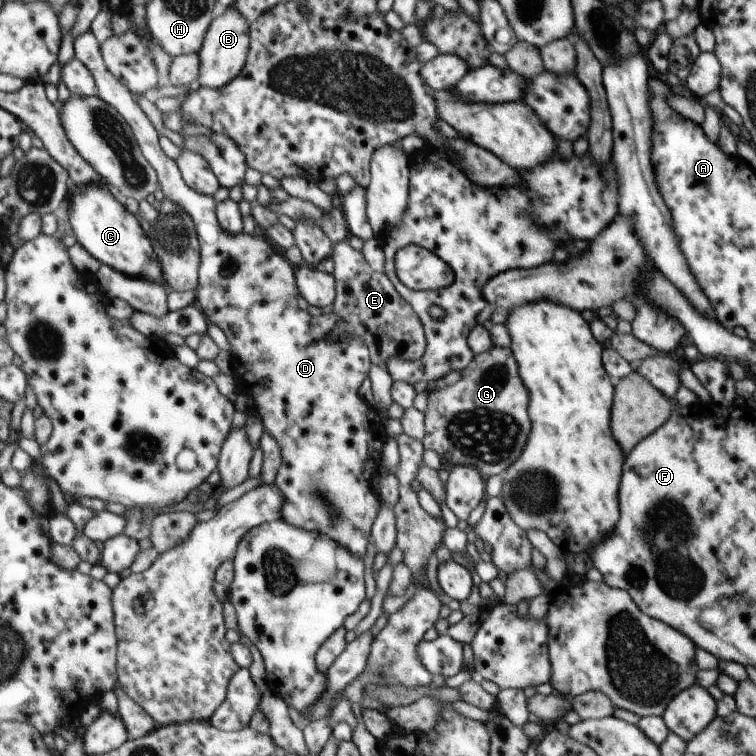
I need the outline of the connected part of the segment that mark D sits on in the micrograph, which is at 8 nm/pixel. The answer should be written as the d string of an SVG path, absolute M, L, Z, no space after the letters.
M90 29L78 36L75 41L76 56L83 60L95 72L99 83L99 96L112 103L126 117L136 132L136 138L142 146L146 158L158 171L164 198L174 200L184 206L188 214L196 220L200 240L203 244L203 268L201 269L200 288L197 303L205 310L208 320L216 324L230 342L232 362L231 376L238 388L246 396L252 396L255 414L262 420L263 432L268 432L282 452L282 464L278 468L274 486L284 494L284 522L291 523L304 530L326 534L335 539L340 546L352 550L362 558L371 541L372 522L378 514L380 502L372 492L372 476L378 472L384 437L381 435L378 410L360 396L358 388L370 376L371 354L364 338L342 338L331 342L332 330L340 318L336 314L310 316L300 310L296 296L298 290L294 284L294 270L288 260L276 252L262 233L252 236L246 232L228 234L219 222L218 204L213 196L194 190L184 178L177 160L170 158L162 144L160 134L148 114L138 104L134 92L122 84L110 72L102 52L102 43Z

